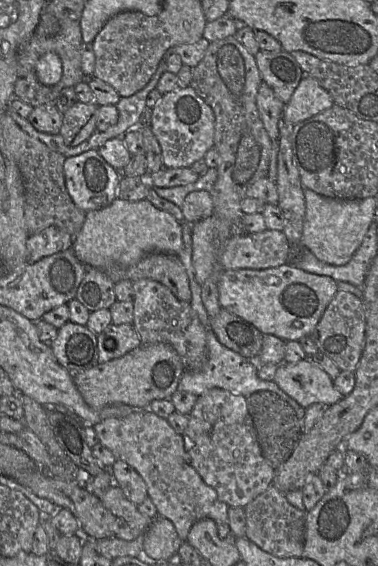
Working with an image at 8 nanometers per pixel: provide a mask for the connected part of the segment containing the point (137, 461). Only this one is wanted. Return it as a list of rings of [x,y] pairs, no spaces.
[[[145,409],[121,418],[107,418],[94,425],[93,429],[99,439],[99,443],[113,453],[116,461],[127,463],[141,475],[147,485],[148,498],[152,500],[157,508],[157,517],[170,520],[183,542],[187,539],[192,526],[197,521],[205,518],[216,522],[220,538],[226,538],[231,534],[228,522],[230,507],[219,500],[216,490],[207,485],[193,467],[189,454],[193,443],[184,434],[176,433],[166,419]]]

